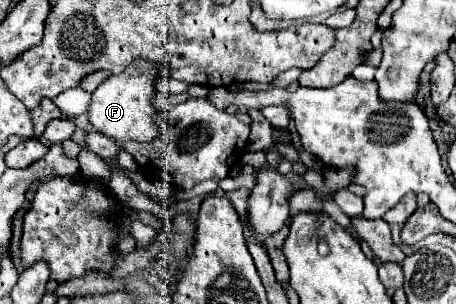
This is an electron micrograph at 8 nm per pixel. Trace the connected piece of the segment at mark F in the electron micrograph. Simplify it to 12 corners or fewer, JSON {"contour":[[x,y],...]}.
{"contour":[[135,59],[91,95],[89,123],[117,143],[149,141],[161,69]]}

